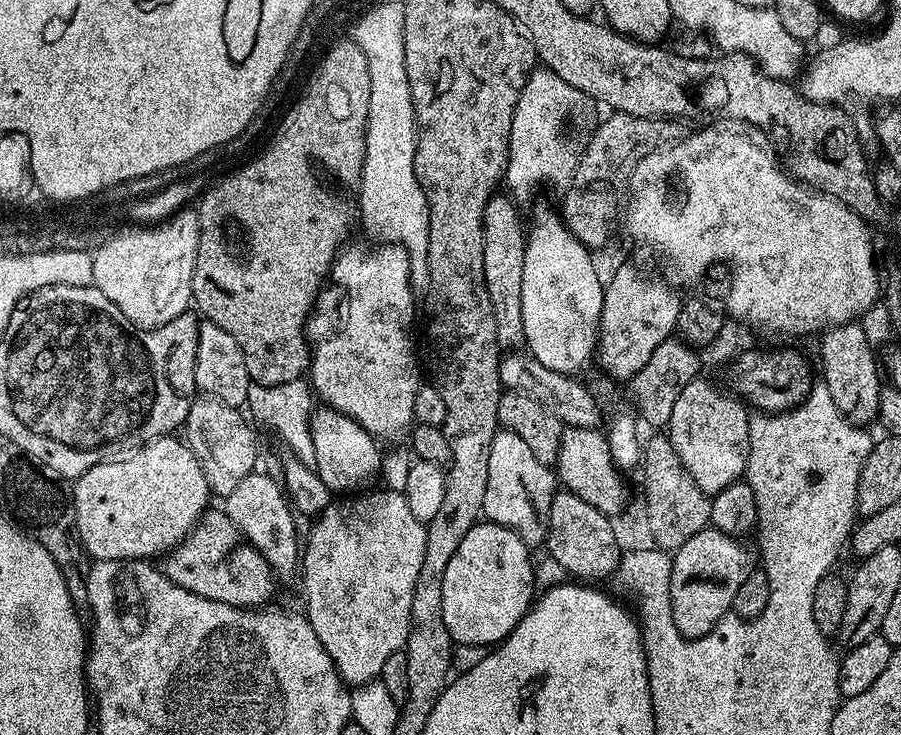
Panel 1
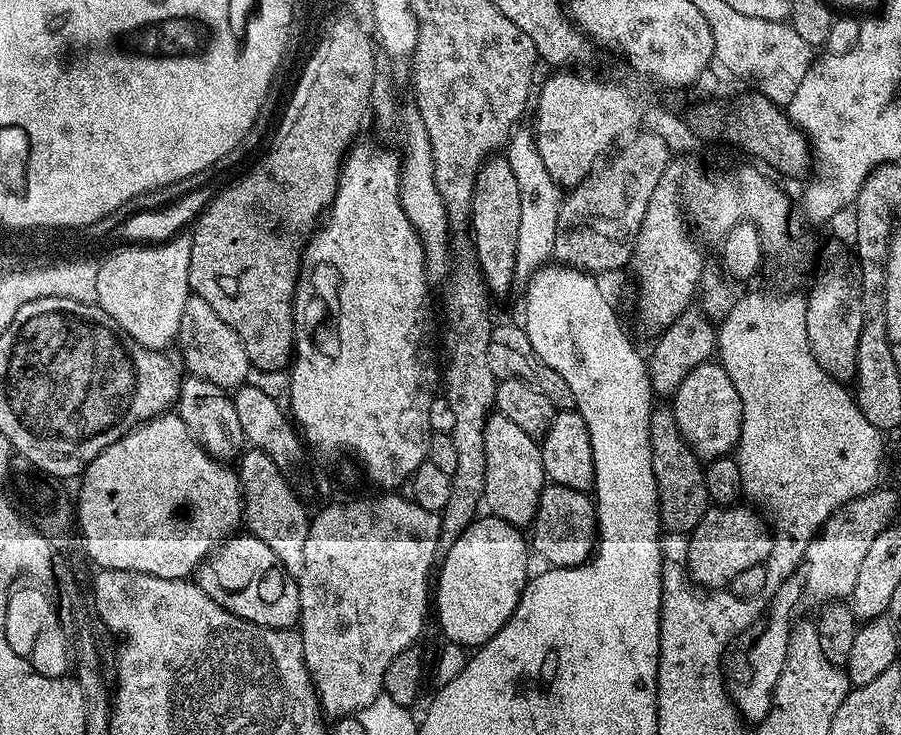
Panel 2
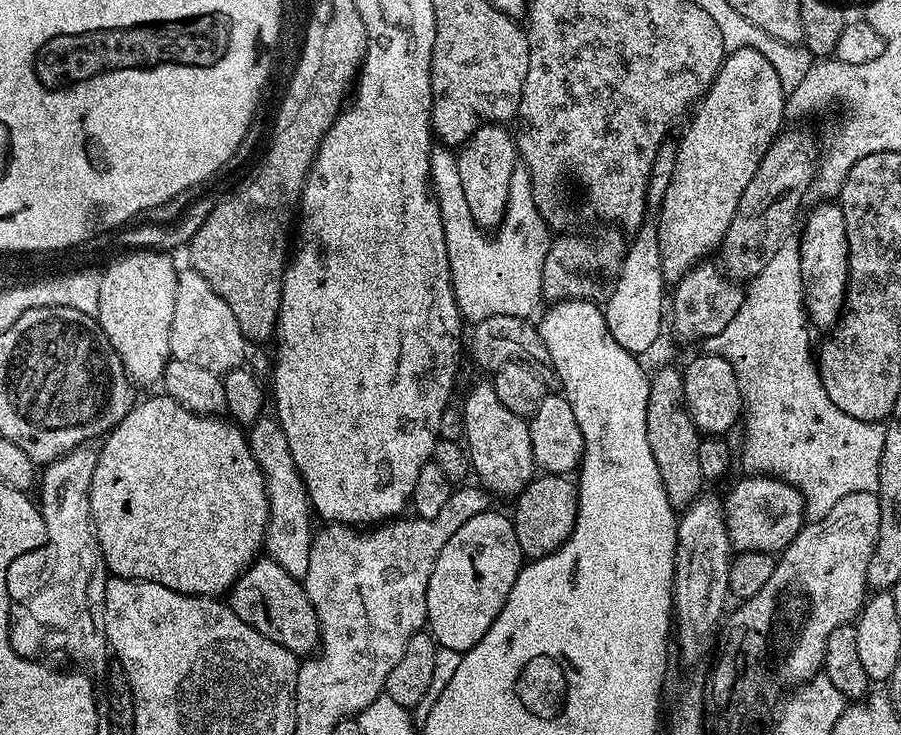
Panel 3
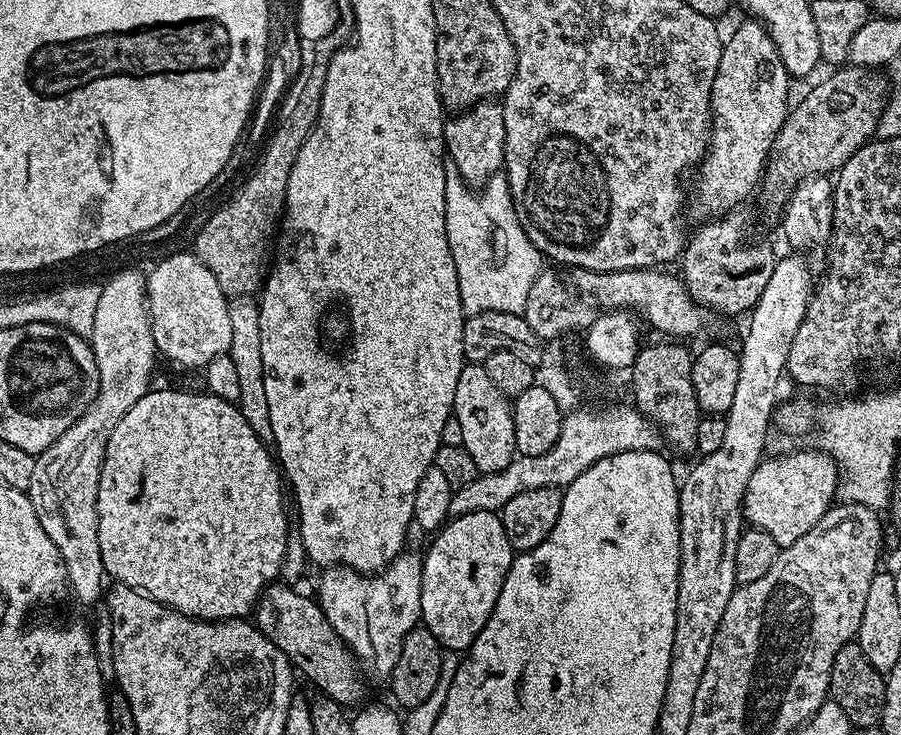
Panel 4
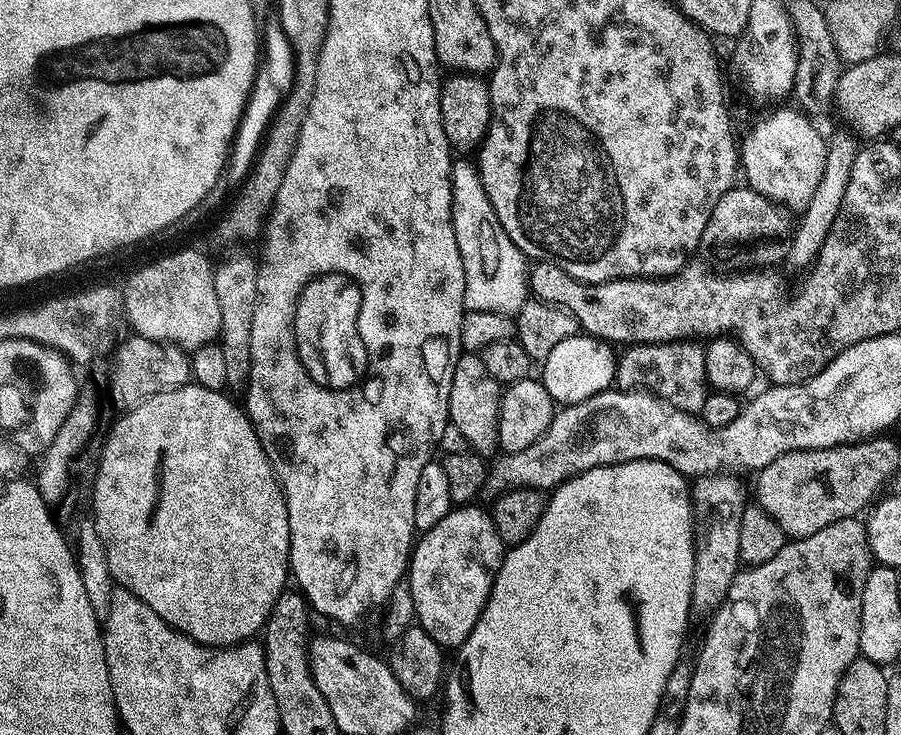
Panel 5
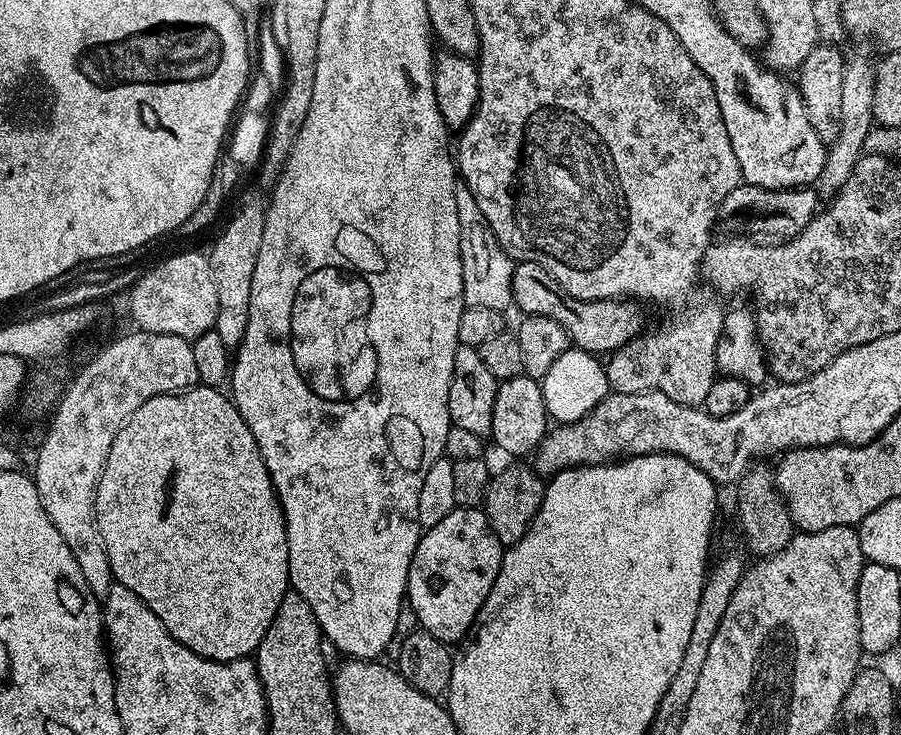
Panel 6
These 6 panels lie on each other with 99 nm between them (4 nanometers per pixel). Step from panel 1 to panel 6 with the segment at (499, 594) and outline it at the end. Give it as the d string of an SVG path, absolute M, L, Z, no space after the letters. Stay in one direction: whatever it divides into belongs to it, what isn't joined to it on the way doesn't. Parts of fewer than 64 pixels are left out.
M456 507L438 526L423 529L418 546L414 550L414 558L410 562L408 575L408 594L406 604L413 608L417 615L418 625L423 631L434 634L443 644L455 645L455 640L463 641L471 633L478 610L482 610L482 602L486 602L486 594L490 594L490 586L494 586L494 578L498 578L498 570L502 566L505 545L498 542L494 530L490 530L490 522L486 514L479 508Z

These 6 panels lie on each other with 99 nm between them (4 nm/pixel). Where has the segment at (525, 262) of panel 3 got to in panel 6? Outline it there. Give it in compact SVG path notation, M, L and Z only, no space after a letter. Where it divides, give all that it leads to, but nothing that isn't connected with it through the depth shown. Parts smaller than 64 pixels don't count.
M460 186L456 190L458 202L458 230L460 231L460 257L462 258L462 286L464 287L464 303L467 307L487 306L489 310L504 312L513 307L512 302L512 270L514 261L502 250L502 246L494 238L482 210L478 210L478 202L474 202L474 194Z

